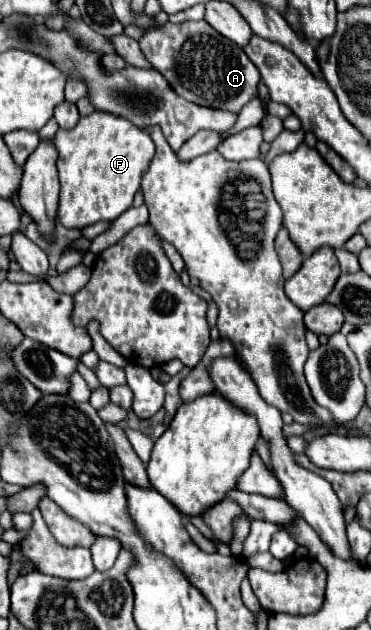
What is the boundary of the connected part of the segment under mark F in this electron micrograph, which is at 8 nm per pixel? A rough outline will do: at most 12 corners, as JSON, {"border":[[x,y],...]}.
{"border":[[110,113],[54,135],[58,221],[114,221],[156,151]]}

